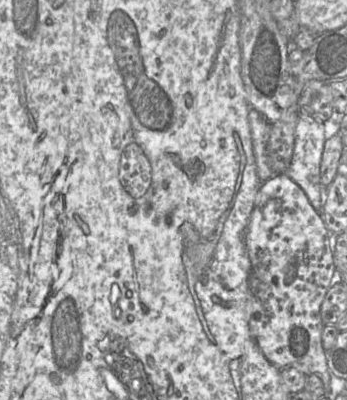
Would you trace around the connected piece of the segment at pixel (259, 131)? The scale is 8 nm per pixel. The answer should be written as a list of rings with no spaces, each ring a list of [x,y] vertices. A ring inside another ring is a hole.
[[[249,107],[248,120],[251,129],[253,152],[255,156],[257,175],[264,182],[277,175],[268,165],[266,144],[269,137],[270,122],[253,107]]]

